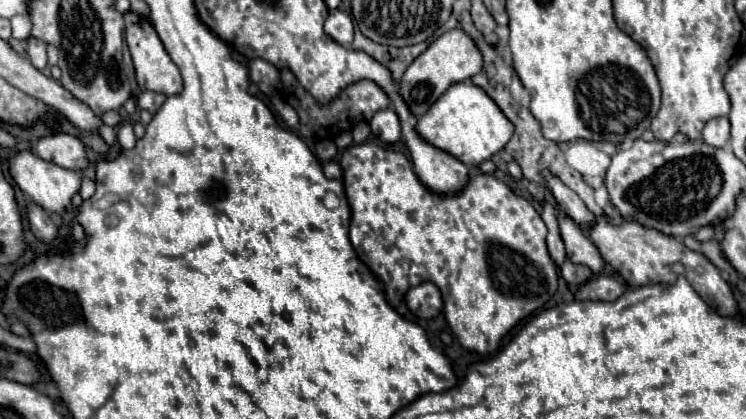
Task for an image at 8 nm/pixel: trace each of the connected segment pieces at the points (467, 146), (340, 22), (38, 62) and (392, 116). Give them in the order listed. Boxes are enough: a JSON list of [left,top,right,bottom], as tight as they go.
[[416,82,514,166],[324,10,354,46],[28,38,46,70],[368,108,400,144]]

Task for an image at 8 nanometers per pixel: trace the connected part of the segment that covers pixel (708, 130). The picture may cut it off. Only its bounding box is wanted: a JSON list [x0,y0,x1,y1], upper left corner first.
[704,116,730,148]

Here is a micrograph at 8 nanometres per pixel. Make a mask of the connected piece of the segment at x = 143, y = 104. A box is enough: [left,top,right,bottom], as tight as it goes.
[138,90,166,114]

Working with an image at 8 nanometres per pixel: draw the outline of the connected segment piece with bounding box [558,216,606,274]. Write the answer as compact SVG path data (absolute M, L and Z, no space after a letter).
M558 216L558 224L560 224L562 240L566 244L568 258L572 262L576 262L576 264L588 266L594 274L598 274L606 266L606 262L602 260L602 256L596 250L596 246L590 242L588 234L580 226L576 226L570 218Z

